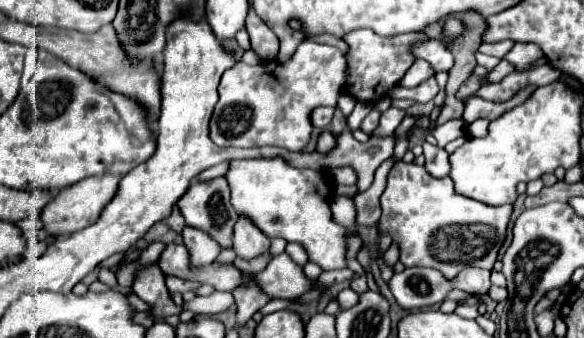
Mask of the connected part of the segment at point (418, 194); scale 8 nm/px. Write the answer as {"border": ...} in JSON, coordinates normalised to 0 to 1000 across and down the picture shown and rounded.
{"border":[[[683,473],[663,521],[663,550],[652,574],[652,621],[646,692],[670,698],[683,728],[683,769],[697,793],[745,793],[765,828],[776,828],[800,787],[844,793],[878,615],[875,604],[834,609],[786,580],[769,527],[741,527],[724,491]]]}

